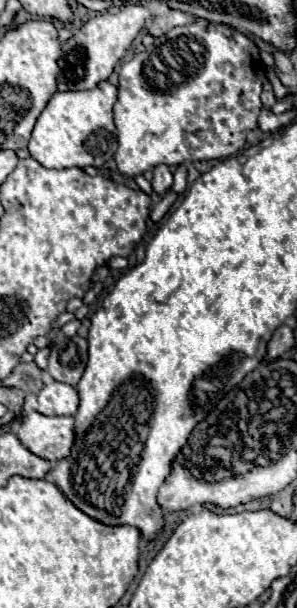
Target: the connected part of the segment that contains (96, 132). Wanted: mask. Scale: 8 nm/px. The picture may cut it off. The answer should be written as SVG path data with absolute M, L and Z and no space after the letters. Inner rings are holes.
M100 82L94 90L84 92L56 92L32 130L28 144L32 158L46 168L102 168L116 152L116 126L112 118L114 102L116 86L110 82Z

